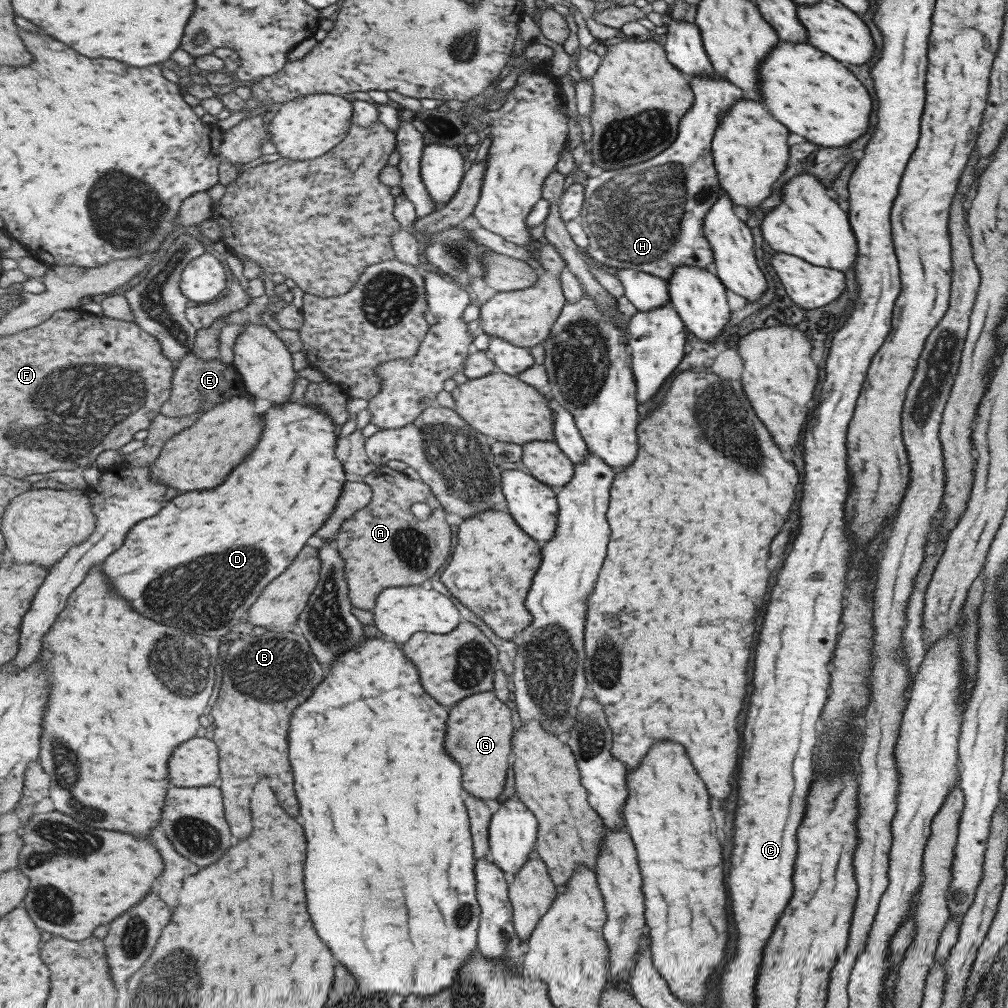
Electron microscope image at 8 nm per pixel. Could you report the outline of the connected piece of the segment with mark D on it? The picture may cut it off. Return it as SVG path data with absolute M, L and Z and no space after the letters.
M286 402L280 405L268 404L265 406L264 429L261 442L255 446L251 456L247 456L247 460L239 468L235 468L235 472L225 480L225 484L221 484L219 488L211 490L209 496L201 496L201 492L195 490L187 492L187 494L177 495L166 503L157 515L136 524L134 530L126 536L126 543L119 548L119 552L115 551L113 555L105 560L103 569L110 576L114 591L119 592L123 598L131 600L131 604L135 604L135 608L139 608L139 612L143 612L145 616L151 616L153 620L159 620L159 622L169 626L169 600L171 600L171 626L185 628L188 632L202 634L214 639L229 634L231 628L237 626L245 618L245 614L257 602L257 598L261 596L263 590L266 590L266 586L290 567L289 564L294 562L307 546L307 540L311 536L316 536L317 532L322 530L330 519L329 516L338 507L339 499L342 498L344 488L346 488L348 476L345 474L344 462L341 462L335 456L339 426L334 424L334 418L315 405Z

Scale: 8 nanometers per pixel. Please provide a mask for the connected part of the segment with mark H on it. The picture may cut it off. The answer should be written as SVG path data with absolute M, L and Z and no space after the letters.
M697 75L689 78L693 93L691 106L679 119L679 128L673 142L649 160L606 171L587 177L583 181L583 205L577 222L587 235L585 254L598 265L617 269L633 269L658 276L665 284L675 267L691 266L713 272L713 252L705 240L703 216L719 200L720 184L712 163L710 142L718 118L743 92L723 77Z

